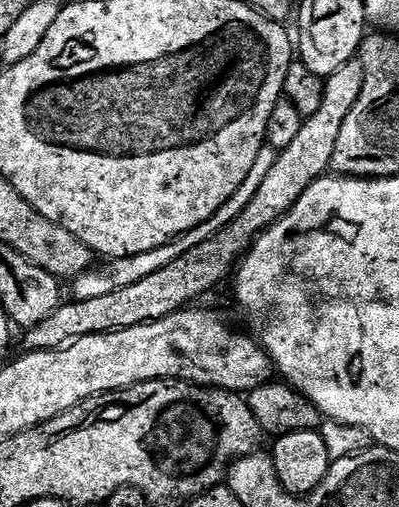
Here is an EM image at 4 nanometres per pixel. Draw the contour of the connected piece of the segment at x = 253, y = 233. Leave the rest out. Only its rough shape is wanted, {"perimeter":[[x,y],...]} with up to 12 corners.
{"perimeter":[[325,78],[253,203],[161,271],[71,299],[22,334],[27,351],[165,319],[217,288],[255,238],[331,169],[364,84]]}

